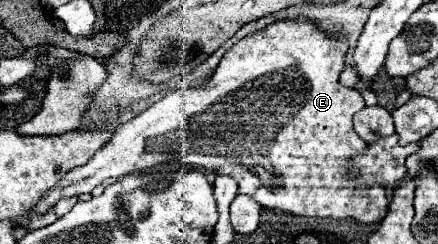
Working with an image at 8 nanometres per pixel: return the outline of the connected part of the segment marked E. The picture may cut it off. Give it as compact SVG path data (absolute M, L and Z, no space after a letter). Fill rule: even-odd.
M304 17L276 21L266 29L240 39L224 53L214 75L202 87L174 91L132 121L120 125L112 139L98 149L86 165L72 169L58 185L48 189L32 213L44 215L60 199L90 193L110 177L144 173L154 165L180 161L184 165L234 177L240 193L250 195L268 209L304 217L354 217L362 223L380 221L388 207L388 191L382 185L362 187L360 181L354 181L348 175L352 159L368 145L352 129L352 117L364 107L364 99L356 89L338 83L338 75L344 69L346 49L348 45L344 37L326 37Z

